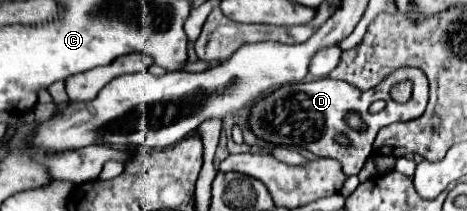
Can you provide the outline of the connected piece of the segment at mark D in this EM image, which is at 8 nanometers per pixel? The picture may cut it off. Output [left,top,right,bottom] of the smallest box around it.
[248,67,428,177]

